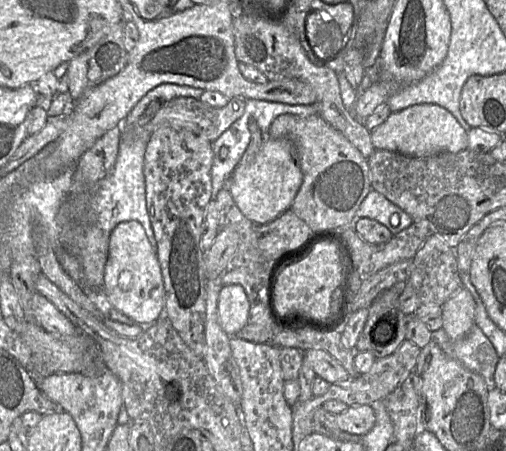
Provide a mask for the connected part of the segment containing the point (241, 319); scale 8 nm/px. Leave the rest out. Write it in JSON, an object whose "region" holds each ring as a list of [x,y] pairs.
{"region":[[[239,284],[222,286],[217,303],[219,323],[226,334],[236,336],[248,323],[250,302]]]}

